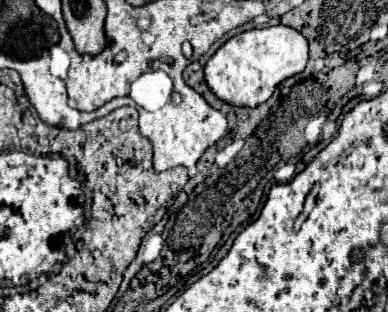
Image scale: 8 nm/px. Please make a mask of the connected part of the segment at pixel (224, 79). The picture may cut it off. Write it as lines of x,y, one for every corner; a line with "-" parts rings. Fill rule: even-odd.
276,24
268,28
254,28
232,36
206,62
206,84
224,102
234,106
258,106
266,102
276,86
304,70
308,62
308,40
294,28

